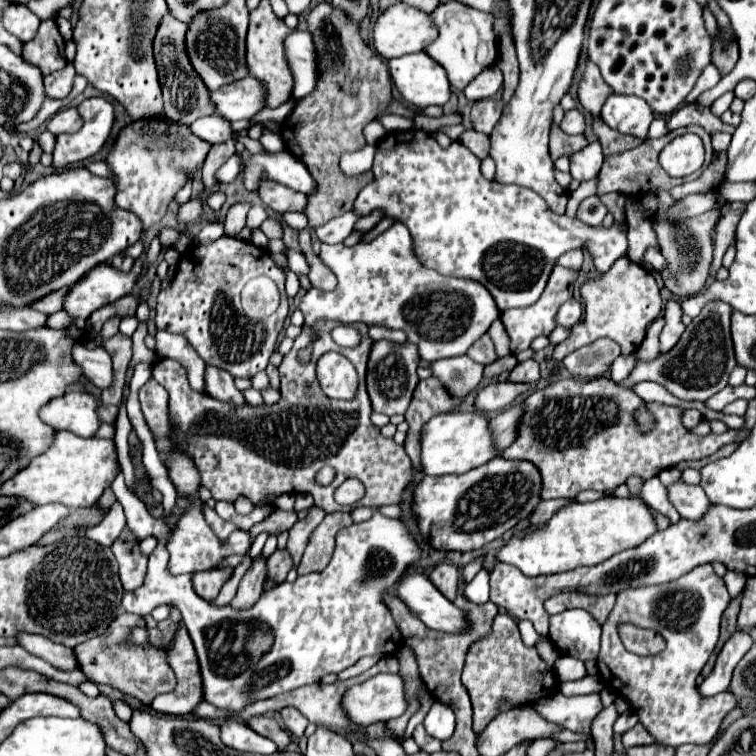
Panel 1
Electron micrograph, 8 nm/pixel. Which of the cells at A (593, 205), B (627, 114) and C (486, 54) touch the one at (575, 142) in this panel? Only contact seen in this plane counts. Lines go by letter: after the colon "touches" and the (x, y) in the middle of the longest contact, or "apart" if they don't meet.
A: apart
B: apart
C: apart

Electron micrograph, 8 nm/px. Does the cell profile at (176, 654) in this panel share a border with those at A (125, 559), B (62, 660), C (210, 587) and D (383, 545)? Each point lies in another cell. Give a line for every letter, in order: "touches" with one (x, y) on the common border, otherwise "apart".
A: apart
B: apart
C: apart
D: touches (197, 657)

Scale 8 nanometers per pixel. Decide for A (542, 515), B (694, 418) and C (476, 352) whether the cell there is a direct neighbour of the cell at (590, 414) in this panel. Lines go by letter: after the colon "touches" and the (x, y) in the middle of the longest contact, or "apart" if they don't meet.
A: touches (557, 498)
B: touches (682, 422)
C: apart

